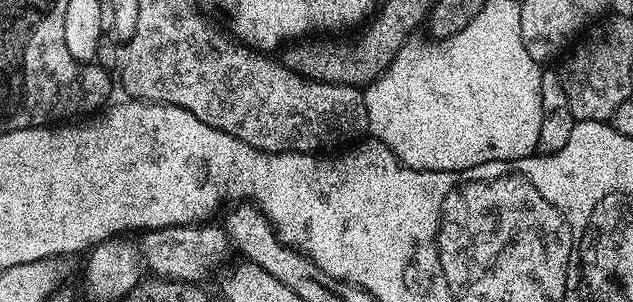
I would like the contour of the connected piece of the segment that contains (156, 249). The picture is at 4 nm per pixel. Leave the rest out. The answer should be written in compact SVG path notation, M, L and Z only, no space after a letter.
M190 225L188 227L161 227L157 231L144 232L143 263L154 276L163 279L179 279L182 283L205 281L209 274L228 257L231 244L220 226Z

